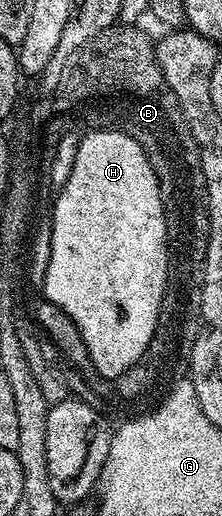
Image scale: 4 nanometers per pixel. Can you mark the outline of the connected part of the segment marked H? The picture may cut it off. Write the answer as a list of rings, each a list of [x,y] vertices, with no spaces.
[[[110,127],[94,129],[83,136],[78,149],[73,153],[72,171],[67,182],[57,190],[58,198],[54,201],[54,217],[50,221],[52,231],[52,255],[48,259],[46,278],[40,286],[41,292],[46,292],[45,300],[62,309],[72,319],[72,323],[80,331],[84,339],[84,347],[88,347],[88,355],[94,364],[94,372],[98,377],[102,375],[117,375],[121,369],[141,353],[144,339],[149,338],[155,314],[158,310],[158,297],[162,296],[162,273],[166,273],[166,257],[162,257],[162,209],[158,209],[158,188],[154,186],[154,177],[150,177],[148,155],[144,155],[138,145],[128,143],[126,137],[117,137],[117,133]]]

